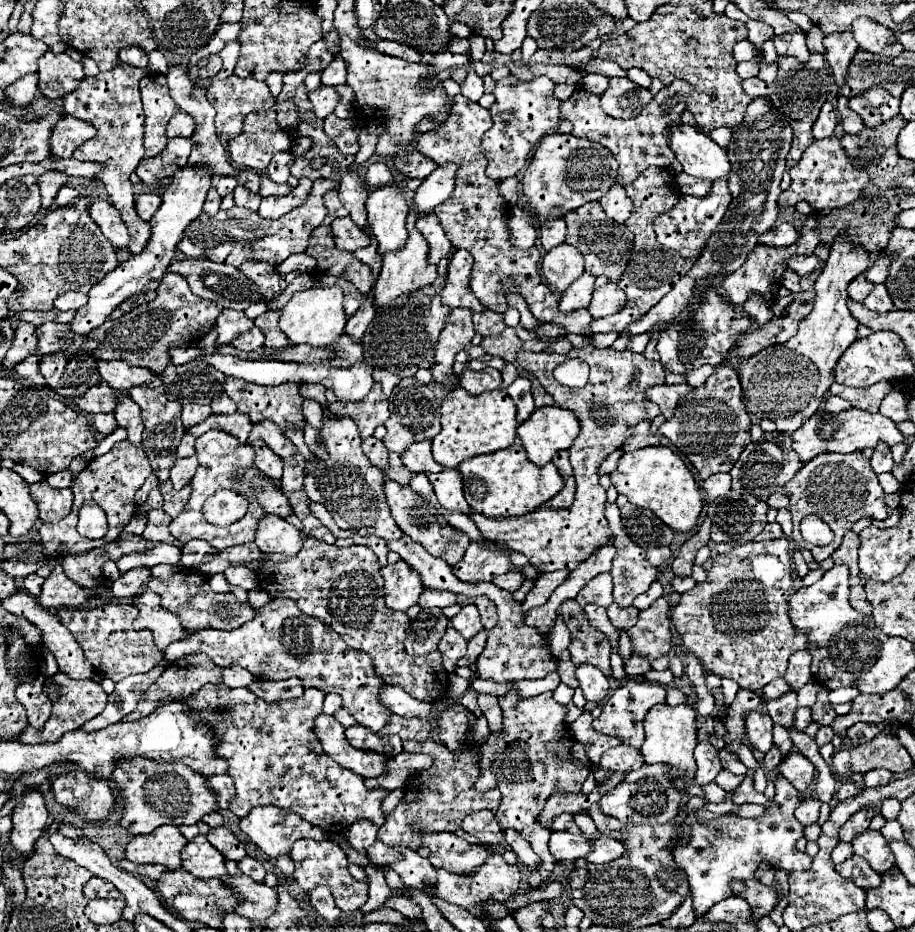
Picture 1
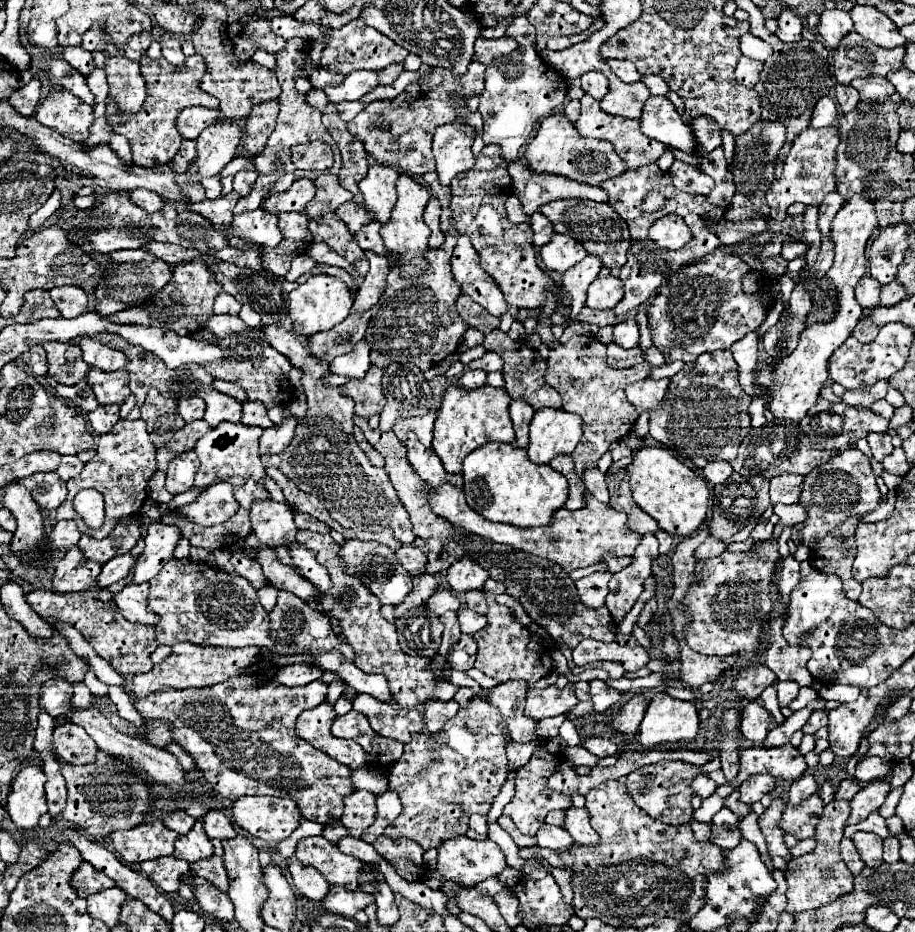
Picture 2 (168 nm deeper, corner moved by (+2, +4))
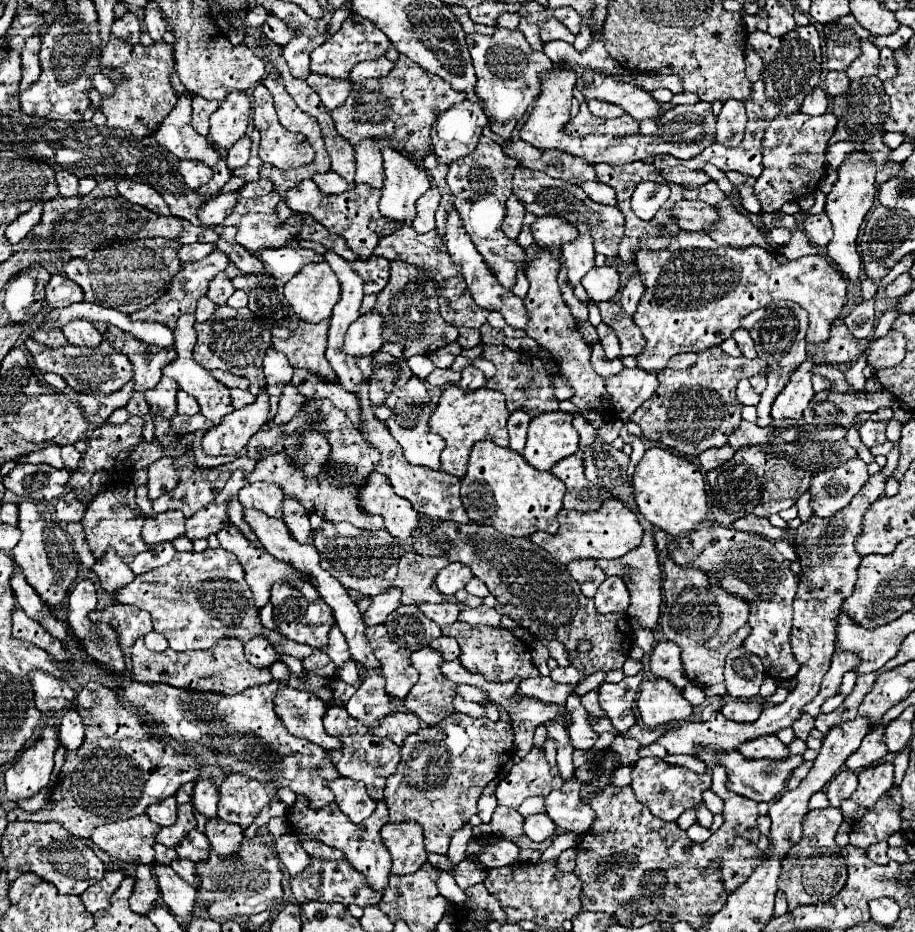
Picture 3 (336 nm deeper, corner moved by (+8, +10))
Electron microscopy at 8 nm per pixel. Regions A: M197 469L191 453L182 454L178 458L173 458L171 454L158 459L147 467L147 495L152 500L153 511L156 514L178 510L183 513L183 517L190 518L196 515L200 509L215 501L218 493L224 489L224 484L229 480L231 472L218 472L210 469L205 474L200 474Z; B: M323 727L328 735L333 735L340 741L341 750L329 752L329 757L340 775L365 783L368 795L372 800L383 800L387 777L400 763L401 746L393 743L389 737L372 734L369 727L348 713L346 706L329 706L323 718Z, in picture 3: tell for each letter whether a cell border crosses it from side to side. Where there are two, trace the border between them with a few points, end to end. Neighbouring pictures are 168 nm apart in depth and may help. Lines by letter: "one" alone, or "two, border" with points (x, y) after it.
A: two, border (175, 458), (174, 465), (179, 475), (178, 483), (169, 492), (152, 500)
B: one

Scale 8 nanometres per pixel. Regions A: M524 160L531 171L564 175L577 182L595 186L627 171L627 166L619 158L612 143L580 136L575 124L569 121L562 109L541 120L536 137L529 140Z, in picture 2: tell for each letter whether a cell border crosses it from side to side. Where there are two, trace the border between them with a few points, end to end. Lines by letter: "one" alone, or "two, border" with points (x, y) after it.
A: one

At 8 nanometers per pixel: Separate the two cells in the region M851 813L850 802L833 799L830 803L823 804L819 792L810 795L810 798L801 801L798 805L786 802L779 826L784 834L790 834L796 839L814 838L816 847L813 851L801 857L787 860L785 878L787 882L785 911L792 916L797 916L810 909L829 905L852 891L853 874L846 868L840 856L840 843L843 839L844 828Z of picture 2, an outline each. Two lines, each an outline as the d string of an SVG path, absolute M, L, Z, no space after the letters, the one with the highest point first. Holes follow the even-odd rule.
M819 792L810 795L810 798L801 801L798 805L786 802L779 826L784 834L789 833L800 841L812 838L824 807Z
M833 799L825 804L822 817L818 820L813 838L816 840L816 847L813 851L801 857L787 860L785 878L787 882L785 911L792 916L797 916L810 909L816 909L829 905L836 899L841 898L852 891L853 874L846 868L840 856L840 843L843 839L844 828L851 813L850 802Z

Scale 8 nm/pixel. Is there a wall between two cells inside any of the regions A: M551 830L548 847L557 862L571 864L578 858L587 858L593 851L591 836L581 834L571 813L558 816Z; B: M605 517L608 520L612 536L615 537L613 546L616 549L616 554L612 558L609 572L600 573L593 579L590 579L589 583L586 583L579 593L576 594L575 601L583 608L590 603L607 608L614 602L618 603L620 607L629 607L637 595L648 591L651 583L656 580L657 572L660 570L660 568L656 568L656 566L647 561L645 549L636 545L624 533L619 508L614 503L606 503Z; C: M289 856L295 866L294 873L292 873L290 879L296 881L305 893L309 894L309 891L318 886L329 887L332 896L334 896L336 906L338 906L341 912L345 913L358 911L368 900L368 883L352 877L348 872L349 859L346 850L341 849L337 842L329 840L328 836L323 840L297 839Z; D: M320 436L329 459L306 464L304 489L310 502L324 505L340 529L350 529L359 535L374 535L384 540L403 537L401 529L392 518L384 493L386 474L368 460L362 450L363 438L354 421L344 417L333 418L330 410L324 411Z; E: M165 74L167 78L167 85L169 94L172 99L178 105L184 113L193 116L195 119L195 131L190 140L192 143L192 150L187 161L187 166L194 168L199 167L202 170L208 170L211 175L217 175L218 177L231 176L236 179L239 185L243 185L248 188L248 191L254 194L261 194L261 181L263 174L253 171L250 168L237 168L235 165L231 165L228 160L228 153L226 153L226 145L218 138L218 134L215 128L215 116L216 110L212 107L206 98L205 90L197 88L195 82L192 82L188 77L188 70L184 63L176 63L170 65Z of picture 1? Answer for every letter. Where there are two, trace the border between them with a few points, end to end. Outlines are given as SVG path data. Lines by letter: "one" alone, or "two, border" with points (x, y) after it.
A: two, border (552, 830), (567, 830), (580, 834)
B: two, border (609, 571), (612, 579), (612, 597), (615, 601)
C: one
D: one
E: one

